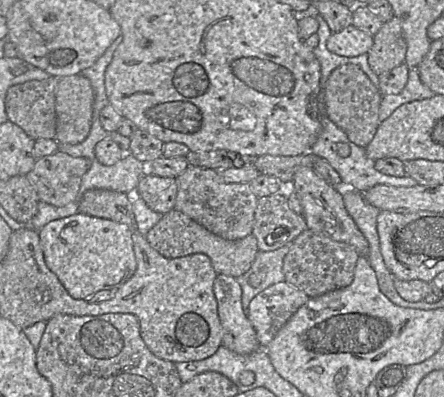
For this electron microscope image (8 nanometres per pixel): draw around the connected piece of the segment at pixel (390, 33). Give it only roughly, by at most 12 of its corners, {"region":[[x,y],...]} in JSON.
{"region":[[394,16],[374,35],[369,66],[379,76],[403,64],[401,22]]}

